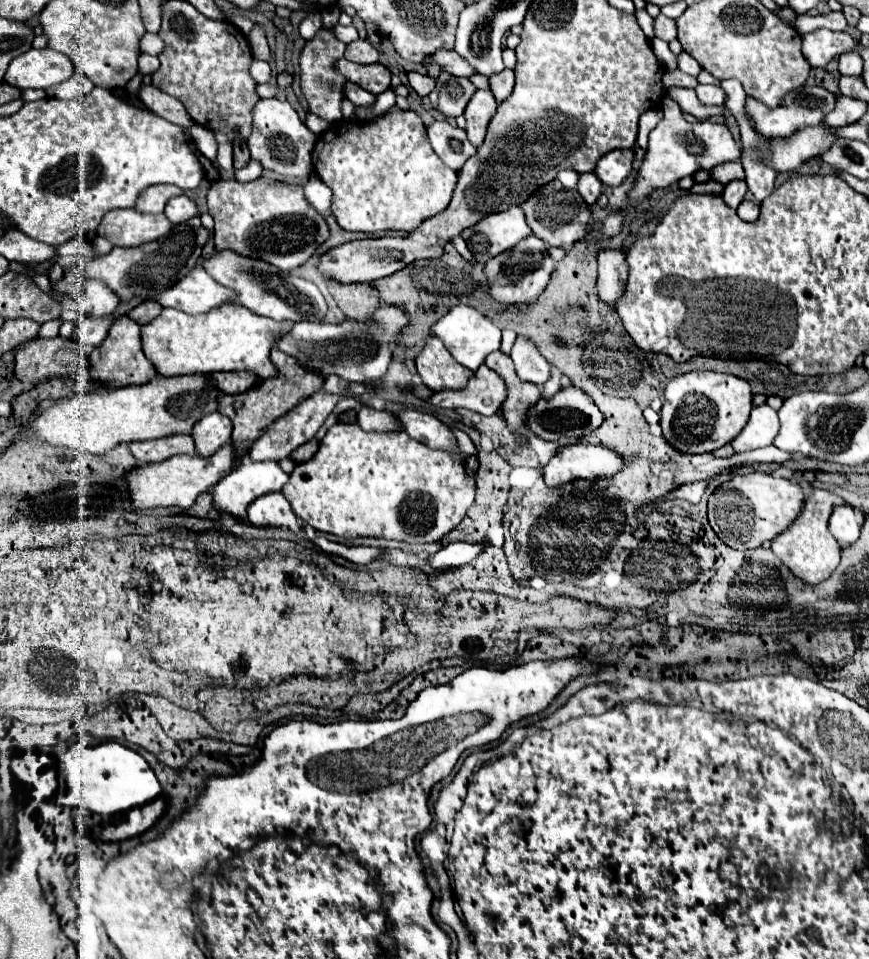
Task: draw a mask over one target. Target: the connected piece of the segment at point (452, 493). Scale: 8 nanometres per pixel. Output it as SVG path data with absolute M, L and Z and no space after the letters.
M356 423L332 425L320 441L316 455L296 465L290 473L290 481L282 487L282 495L290 501L292 511L316 531L332 533L344 539L376 537L404 543L440 541L448 531L458 527L474 503L474 491L474 477L466 475L462 461L410 439L404 431L368 433Z

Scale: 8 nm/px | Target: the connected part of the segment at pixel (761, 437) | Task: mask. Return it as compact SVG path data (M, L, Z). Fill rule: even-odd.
M760 405L752 409L750 421L746 427L740 431L740 435L730 443L734 447L734 453L744 453L752 451L758 447L766 447L774 441L774 435L778 433L778 415L776 409L770 405Z

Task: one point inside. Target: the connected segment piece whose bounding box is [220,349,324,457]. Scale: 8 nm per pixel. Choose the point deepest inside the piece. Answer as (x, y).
(251, 412)

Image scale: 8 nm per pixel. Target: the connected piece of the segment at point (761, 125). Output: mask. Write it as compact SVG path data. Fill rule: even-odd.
M804 85L804 87L798 87L794 91L790 91L782 103L774 109L758 103L756 99L752 97L746 97L746 117L750 119L750 123L754 125L754 129L764 135L764 137L788 137L792 135L796 129L804 127L804 125L820 125L822 123L822 117L826 113L830 113L834 109L834 97L832 93L828 93L824 87L810 87L810 85Z

